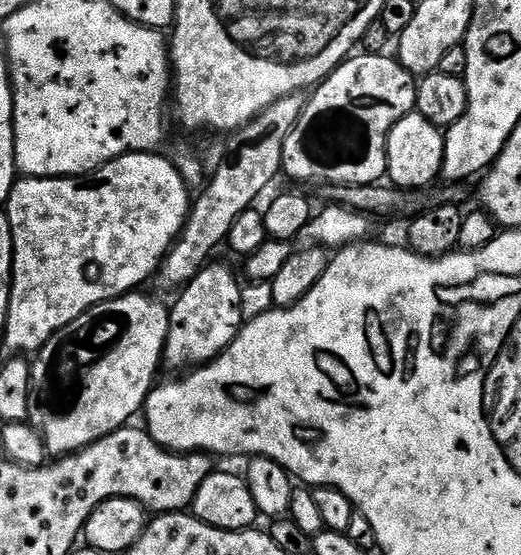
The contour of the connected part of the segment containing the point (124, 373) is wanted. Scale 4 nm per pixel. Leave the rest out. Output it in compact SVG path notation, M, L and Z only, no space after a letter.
M130 293L119 299L105 303L105 311L113 311L113 315L125 315L129 323L129 331L125 331L125 339L121 339L121 347L89 375L89 383L85 383L85 396L81 399L81 407L73 411L73 415L65 415L65 419L57 420L57 415L49 415L49 411L37 411L31 407L29 417L34 427L41 432L46 452L53 457L64 457L90 447L92 443L110 435L112 431L126 426L130 421L142 414L149 393L158 382L157 370L162 370L165 357L165 333L169 329L169 311L157 299L148 299L142 293Z

